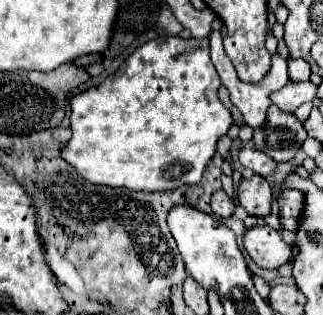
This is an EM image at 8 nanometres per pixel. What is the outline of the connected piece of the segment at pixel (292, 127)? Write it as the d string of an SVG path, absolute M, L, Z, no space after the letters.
M276 105L266 111L262 127L254 129L254 147L268 153L274 161L290 161L300 151L306 131L292 113L280 111Z

